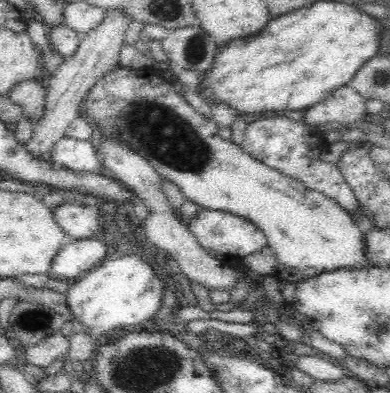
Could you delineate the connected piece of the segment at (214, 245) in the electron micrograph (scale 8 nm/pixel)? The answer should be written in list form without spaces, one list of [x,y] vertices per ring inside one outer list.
[[[199,208],[197,215],[188,221],[187,227],[197,238],[201,247],[219,260],[245,257],[268,246],[267,236],[263,231],[243,217],[232,215],[232,213]]]

